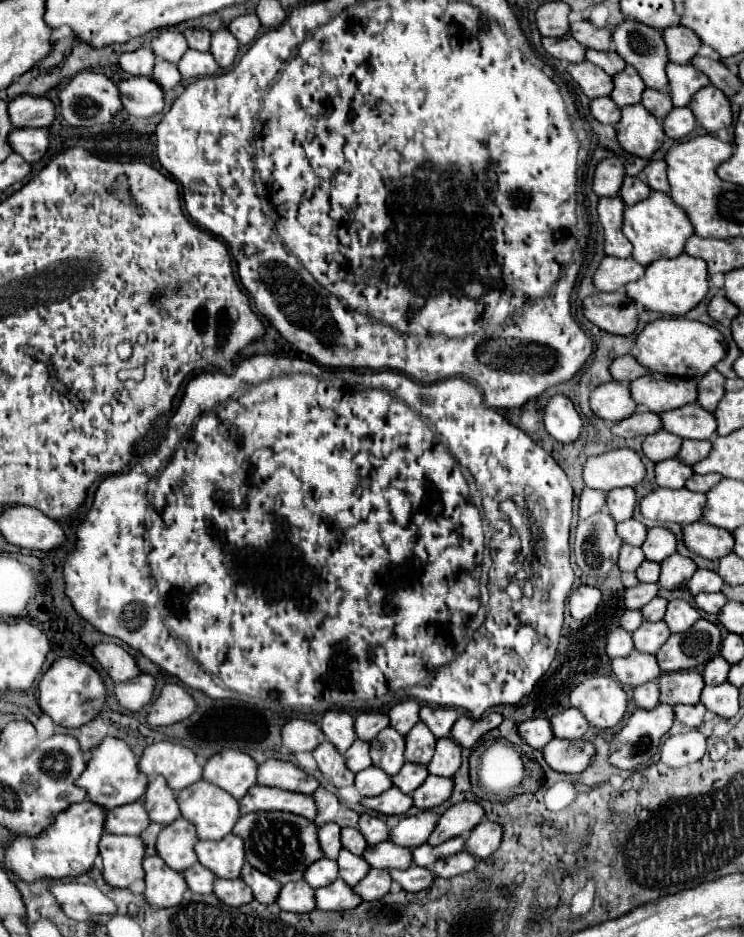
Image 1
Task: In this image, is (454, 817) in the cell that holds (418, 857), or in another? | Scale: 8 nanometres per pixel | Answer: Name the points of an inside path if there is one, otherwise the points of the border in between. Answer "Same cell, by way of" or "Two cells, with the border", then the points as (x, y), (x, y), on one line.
Two cells, with the border (428, 842), (430, 845), (436, 846), (441, 845), (448, 839), (465, 836)

